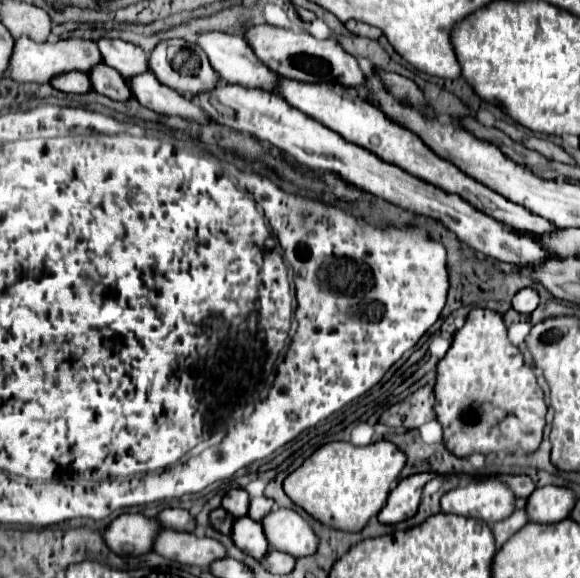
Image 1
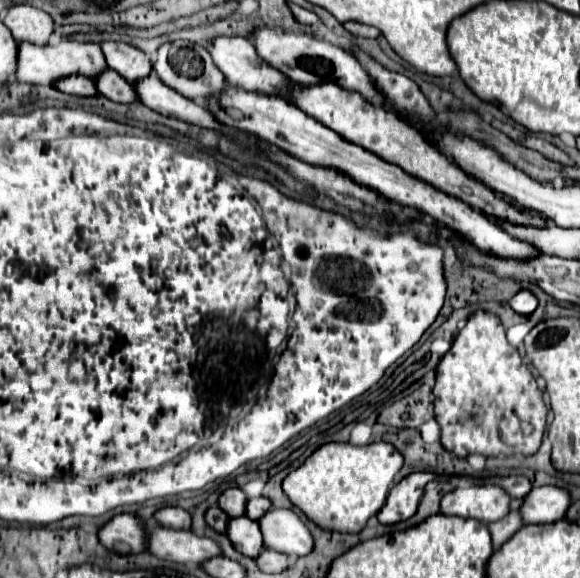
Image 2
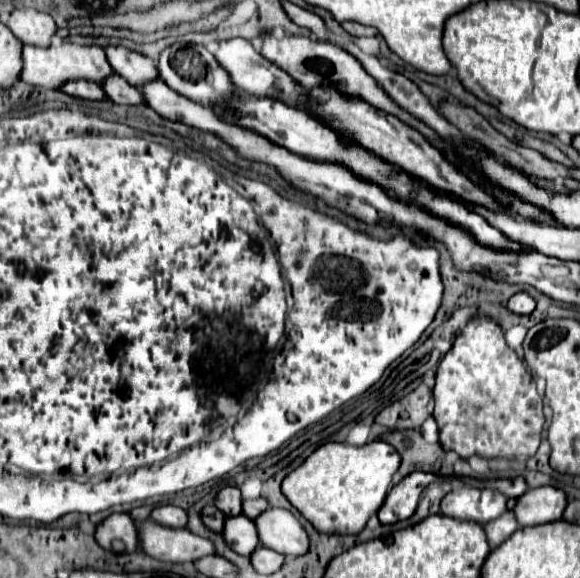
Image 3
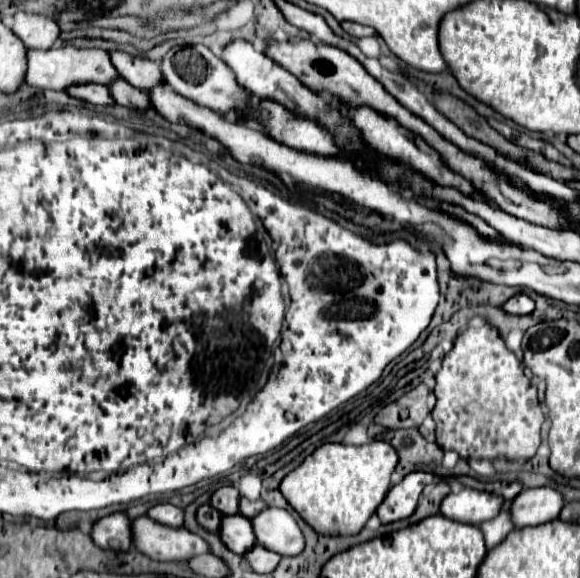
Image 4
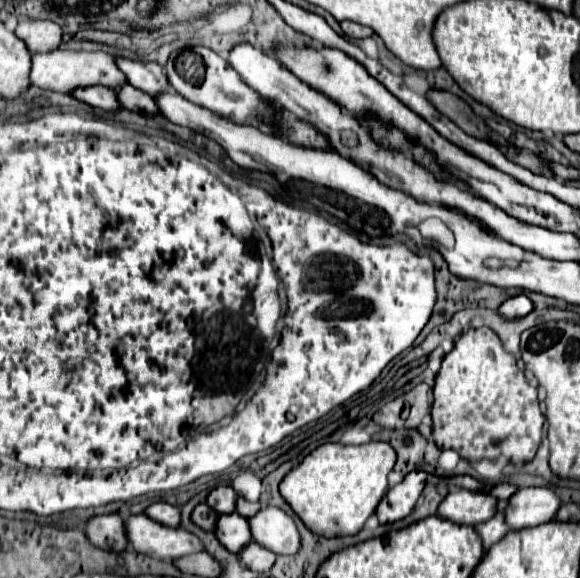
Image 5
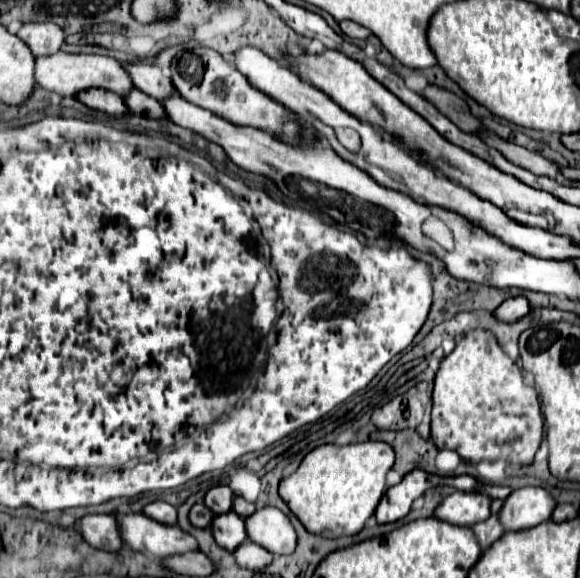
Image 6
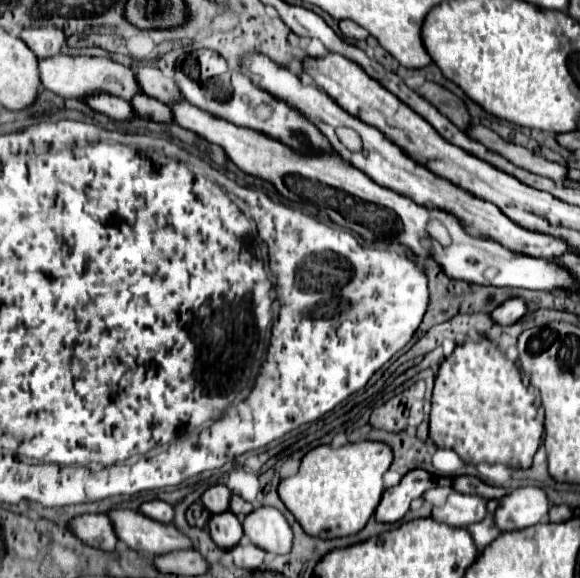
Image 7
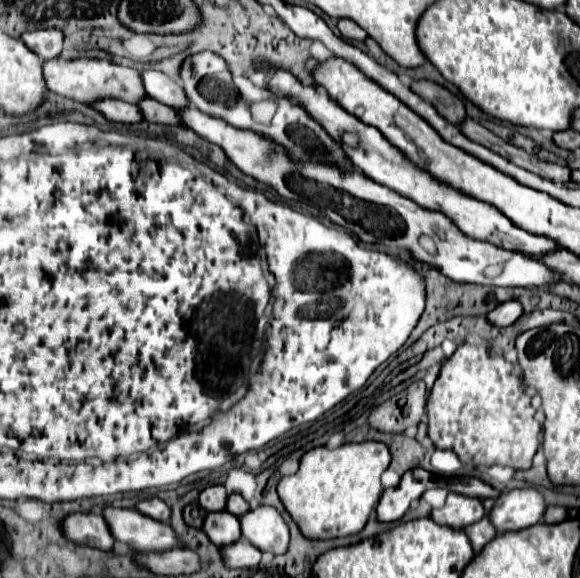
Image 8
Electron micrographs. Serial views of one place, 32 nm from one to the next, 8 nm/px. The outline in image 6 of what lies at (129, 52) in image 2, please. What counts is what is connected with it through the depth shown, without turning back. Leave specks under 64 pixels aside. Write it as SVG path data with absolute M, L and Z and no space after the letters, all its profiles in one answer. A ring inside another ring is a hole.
M124 64L124 68L130 72L132 82L142 92L148 92L148 96L156 100L164 100L164 96L172 96L174 84L168 76L162 74L162 70L154 64Z

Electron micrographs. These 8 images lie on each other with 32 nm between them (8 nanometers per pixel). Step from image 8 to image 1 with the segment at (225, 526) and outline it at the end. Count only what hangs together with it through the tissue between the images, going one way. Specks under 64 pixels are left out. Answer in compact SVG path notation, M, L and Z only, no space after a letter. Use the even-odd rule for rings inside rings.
M248 516L236 518L236 524L232 526L232 540L234 544L248 556L252 556L254 560L262 560L262 556L270 550L266 536L262 532L260 522L250 520Z

